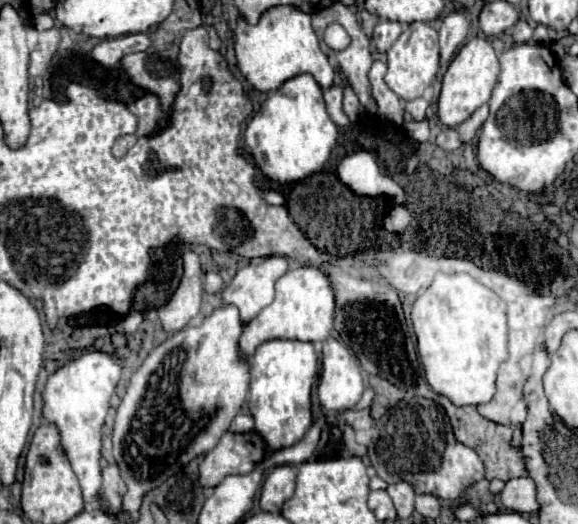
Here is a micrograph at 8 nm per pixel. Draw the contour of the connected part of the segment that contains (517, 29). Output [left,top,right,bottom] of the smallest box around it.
[511,20,533,44]

